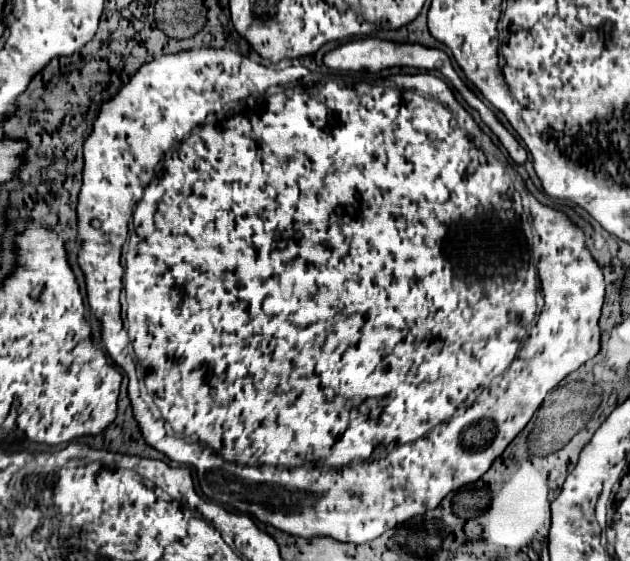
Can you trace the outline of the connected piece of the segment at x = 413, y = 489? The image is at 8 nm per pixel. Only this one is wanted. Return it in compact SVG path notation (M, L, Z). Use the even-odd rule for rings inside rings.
M199 47L199 49L189 49L189 51L179 51L179 53L171 53L171 55L163 55L163 57L159 57L159 59L153 59L153 61L149 61L149 63L145 63L145 65L141 65L141 69L139 69L139 71L137 71L137 73L135 73L135 75L133 75L133 77L131 77L131 81L129 81L129 83L127 83L127 85L125 85L125 87L123 87L123 89L121 89L121 91L119 91L119 93L117 93L117 95L113 95L113 97L111 97L111 99L107 99L107 101L105 101L105 103L103 103L103 105L101 105L101 109L99 109L99 115L97 115L97 119L95 119L95 123L93 123L93 131L91 131L91 135L89 135L89 137L87 137L87 141L85 141L85 143L83 143L83 155L85 155L85 165L83 165L83 185L81 185L81 193L79 193L79 203L77 203L77 229L79 229L79 239L81 239L81 249L79 249L79 257L77 257L77 261L79 261L79 267L81 267L81 269L83 269L83 275L85 275L85 283L87 283L87 301L89 301L89 309L91 309L91 315L93 315L93 317L95 317L95 319L97 319L97 321L99 321L99 323L101 323L101 339L103 339L103 345L105 345L105 349L107 349L107 353L109 353L109 355L111 355L111 357L113 357L113 361L115 361L115 363L117 363L117 365L119 365L119 367L121 367L121 369L123 369L123 371L125 371L125 373L127 373L127 377L129 377L129 399L131 399L131 405L133 405L133 413L135 413L135 419L137 419L137 423L139 423L139 429L141 429L141 433L143 433L143 439L145 439L145 441L147 441L147 443L149 443L149 445L151 445L151 447L155 447L155 449L157 449L157 451L161 451L161 453L165 453L165 455L167 455L167 457L169 457L169 459L171 459L171 461L177 461L177 463L187 463L187 465L193 465L193 467L195 467L195 469L197 469L197 475L199 475L199 485L201 485L201 489L203 489L203 493L205 493L205 495L207 495L207 497L209 497L209 499L217 499L217 501L221 501L221 503L223 503L223 505L227 505L227 507L237 507L237 509L243 509L243 511L247 511L247 513L251 513L251 515L253 515L253 517L257 517L257 519L259 519L259 521L263 521L263 523L267 523L267 525L273 525L273 527L277 527L277 529L281 529L281 531L285 531L285 533L289 533L289 535L295 535L295 537L305 537L305 539L311 539L311 537L333 537L333 539L337 539L337 541L345 541L345 543L369 543L369 541L373 541L373 539L377 539L377 537L379 537L379 535L383 535L383 533L385 533L385 531L387 531L387 529L391 529L391 527L395 527L395 525L397 525L397 523L403 523L403 521L407 521L407 519L413 519L413 517L417 517L417 515L423 515L423 513L425 513L425 511L429 511L429 509L435 509L435 507L437 507L437 505L439 505L439 503L441 503L441 499L443 499L443 497L445 497L445 495L447 495L447 493L451 493L451 491L455 491L455 489L459 489L459 487L463 487L463 485L469 485L469 483L475 483L475 481L477 481L477 479L479 479L479 477L481 477L481 475L483 475L483 473L487 473L487 469L489 469L489 467L491 467L491 463L493 463L493 459L495 459L495 457L499 457L499 455L501 455L501 453L503 453L503 451L505 451L505 447L507 447L507 445L509 445L509 443L511 443L511 441L513 441L513 439L515 439L515 437L517 437L517 435L519 435L519 433L521 433L521 429L523 429L523 427L525 427L525 425L527 425L527 423L529 423L529 421L531 421L531 417L533 417L533 415L535 415L535 411L537 411L537 409L539 409L539 405L541 405L541 404L542 404L542 403L543 403L543 400L544 400L544 399L545 399L545 397L546 397L546 395L547 395L547 394L548 394L548 393L549 393L549 391L551 391L551 389L553 389L553 387L557 387L557 385L559 385L559 381L561 381L561 379L565 379L565 377L567 377L567 375L569 375L569 373L571 373L571 371L575 371L575 369L579 369L579 367L581 367L581 365L583 365L583 363L585 363L585 361L589 361L589 359L593 359L593 357L595 357L595 355L597 355L597 351L599 351L599 337L601 337L601 333L599 333L599 317L601 317L601 307L603 307L603 301L605 301L605 277L603 277L603 271L601 271L601 267L599 267L599 263L597 263L597 261L595 261L595 259L593 259L593 255L591 255L591 251L589 251L589 249L587 249L587 245L585 245L585 231L583 231L583 229L581 229L581 227L579 227L579 225L575 225L575 223L573 223L573 221L571 221L571 219L569 219L569 217L567 217L567 215L565 215L565 213L563 213L563 211L559 211L559 209L553 209L553 207L549 207L549 217L539 217L539 201L537 201L537 199L535 199L535 197L533 197L533 195L529 195L529 211L530 211L530 214L531 214L531 217L532 217L532 218L533 218L533 221L532 221L532 224L533 224L533 235L531 235L531 233L529 233L529 231L527 231L527 229L525 229L525 225L523 225L523 221L525 221L525 223L527 223L527 215L525 215L525 213L523 213L523 205L521 205L521 201L517 201L517 217L515 217L515 191L517 191L517 190L519 190L519 189L523 189L523 190L526 190L526 185L525 185L525 182L524 182L524 181L523 181L523 179L522 179L522 178L521 178L521 177L520 177L520 175L519 175L519 174L518 174L518 173L517 173L517 171L516 171L516 169L515 169L515 165L514 165L514 164L513 164L513 163L511 163L511 162L509 162L509 161L508 161L508 160L506 160L506 161L504 161L504 162L503 162L503 161L501 161L501 159L499 159L499 157L497 157L497 153L495 153L495 151L497 151L497 149L495 149L495 145L493 145L493 143L491 143L491 139L489 139L489 137L487 137L487 135L485 135L485 147L483 147L483 131L481 131L481 127L479 127L479 125L477 125L477 123L475 123L475 121L473 121L473 117L471 117L471 113L467 113L467 111L465 111L465 107L463 107L463 105L461 105L461 103L459 103L459 101L457 101L457 99L455 99L455 95L453 95L453 91L451 91L451 89L449 89L449 85L447 85L447 83L445 83L445 81L441 81L441 79L439 79L439 77L435 77L435 75L431 75L431 73L417 73L417 75L389 75L389 77L379 77L379 79L371 79L371 81L367 81L367 79L351 79L351 81L347 81L347 79L345 79L345 77L341 77L341 75L331 75L331 89L327 89L327 83L323 83L323 81L321 81L321 79L317 79L317 77L313 77L313 73L311 73L311 71L309 71L309 69L305 69L305 67L303 67L303 65L301 65L301 67L289 67L289 69L285 69L285 73L279 73L279 71L277 71L277 69L275 69L275 67L267 67L267 65L259 65L259 63L255 63L255 61L251 61L251 59L249 59L249 57L247 57L247 55L243 55L243 53L239 53L239 51L233 51L233 49L211 49L211 47ZM531 237L533 237L533 245L532 245L532 246L535 246L535 251L537 251L537 253L539 253L539 255L541 255L541 257L539 257L539 263L537 263L537 261L535 261L535 259L533 259L533 253L531 253ZM128 238L129 238L129 247L127 247L127 255L125 255L125 273L124 273L124 269L123 269L123 267L122 267L122 265L121 265L121 263L119 263L119 259L121 259L121 255L122 255L122 248L123 248L123 246L124 246L124 244L125 244L125 241L127 241L127 239L128 239ZM122 277L125 277L125 293L127 293L127 321L129 321L129 329L127 329L127 331L126 331L126 330L125 330L125 329L124 329L124 327L123 327L123 322L122 322L122 318L121 318L121 304L120 304L120 295L121 295L121 292L122 292L122 289L123 289L123 283L122 283ZM539 281L541 281L541 295L543 295L543 301L545 301L545 303L543 303L543 309L541 309L541 313L539 313L539 321L537 321L537 325L535 325L535 329L531 329L531 333L529 333L529 337L527 337L527 327L529 327L529 325L531 325L531 323L533 323L533 321L535 321L535 317L537 317L537 295L539 295ZM141 387L143 387L143 395L147 395L147 397L149 397L149 403L151 403L151 405L149 405L149 403L147 403L147 401L145 401L145 399L143 399L143 395L141 395Z

